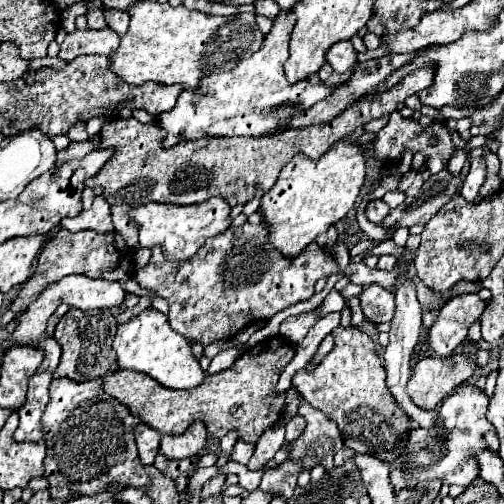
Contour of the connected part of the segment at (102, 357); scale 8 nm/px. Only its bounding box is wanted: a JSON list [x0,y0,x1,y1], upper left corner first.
[52,309,116,381]

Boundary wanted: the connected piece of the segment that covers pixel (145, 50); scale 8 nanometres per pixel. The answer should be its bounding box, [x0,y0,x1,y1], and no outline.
[110,1,266,87]

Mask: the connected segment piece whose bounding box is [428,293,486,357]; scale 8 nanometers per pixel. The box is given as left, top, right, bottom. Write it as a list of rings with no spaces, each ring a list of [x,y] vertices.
[[[476,293],[456,295],[440,309],[436,323],[430,327],[428,343],[440,357],[448,357],[468,335],[470,325],[484,313],[486,301]]]

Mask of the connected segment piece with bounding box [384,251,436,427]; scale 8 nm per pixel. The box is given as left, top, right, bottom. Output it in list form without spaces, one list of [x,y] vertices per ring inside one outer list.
[[[406,251],[406,253],[404,253],[404,265],[398,269],[398,275],[402,275],[402,281],[404,281],[404,283],[400,283],[400,285],[398,285],[398,291],[396,291],[396,315],[394,315],[394,319],[390,321],[390,343],[388,343],[388,347],[384,349],[384,367],[386,367],[386,371],[388,371],[386,383],[388,383],[390,393],[394,395],[394,399],[396,399],[398,405],[406,411],[406,415],[408,415],[410,419],[414,419],[420,427],[432,427],[432,425],[436,423],[436,409],[434,409],[434,411],[426,411],[426,409],[416,407],[414,401],[406,395],[406,389],[404,389],[406,383],[408,383],[408,379],[410,379],[410,373],[412,373],[412,369],[410,369],[412,351],[414,351],[414,347],[416,347],[416,343],[418,343],[420,329],[422,329],[422,321],[420,321],[422,311],[420,311],[420,303],[418,303],[418,299],[416,299],[416,287],[414,287],[414,283],[406,277],[406,263],[408,263],[408,259],[410,259],[410,253]]]

